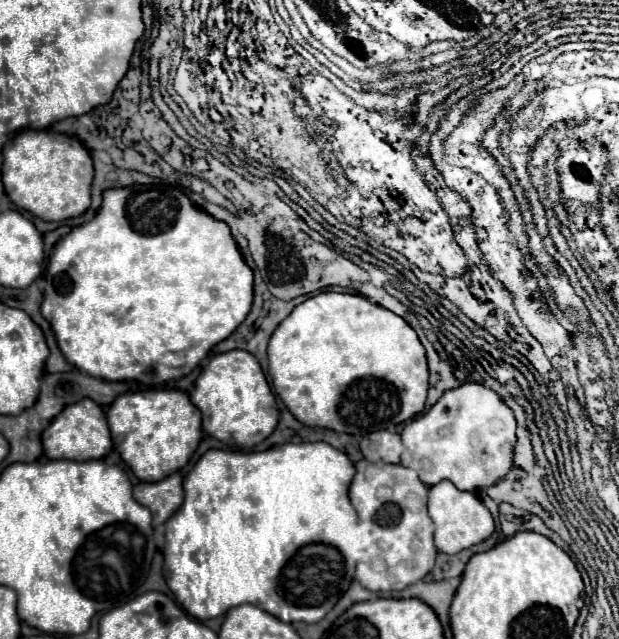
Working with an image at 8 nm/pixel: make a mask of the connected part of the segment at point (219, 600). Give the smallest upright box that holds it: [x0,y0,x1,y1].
[164,442,362,622]

